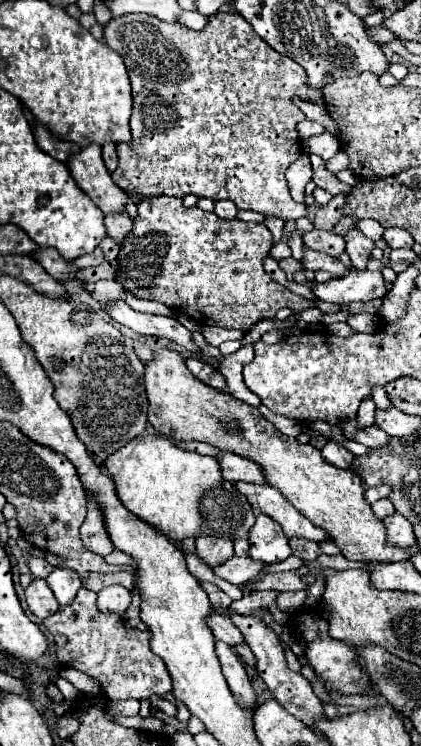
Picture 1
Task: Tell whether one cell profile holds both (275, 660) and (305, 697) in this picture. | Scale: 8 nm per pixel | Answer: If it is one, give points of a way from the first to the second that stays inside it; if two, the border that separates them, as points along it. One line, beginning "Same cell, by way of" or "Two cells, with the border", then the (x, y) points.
Same cell, by way of (294, 677)

